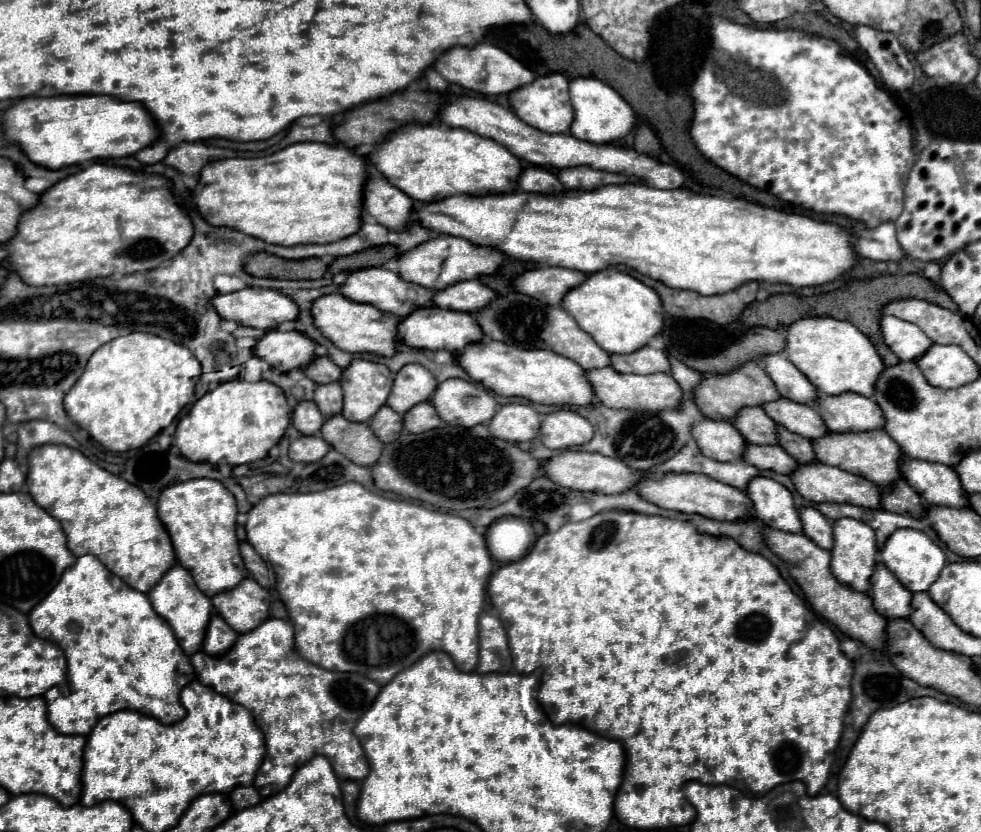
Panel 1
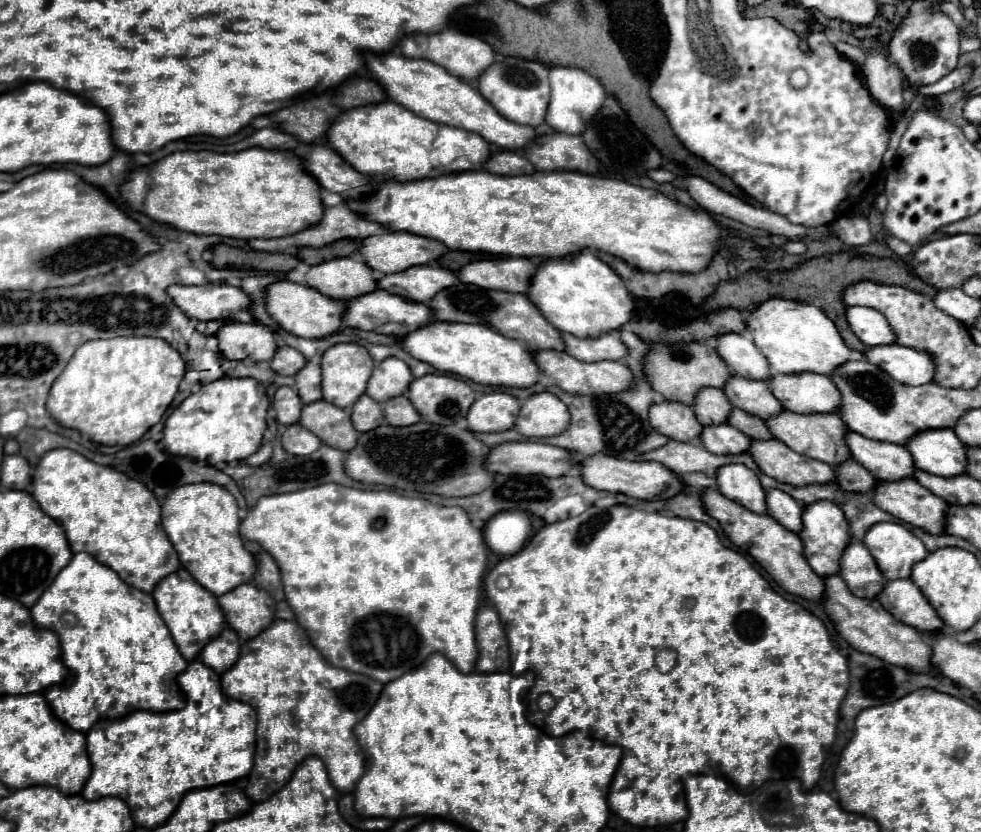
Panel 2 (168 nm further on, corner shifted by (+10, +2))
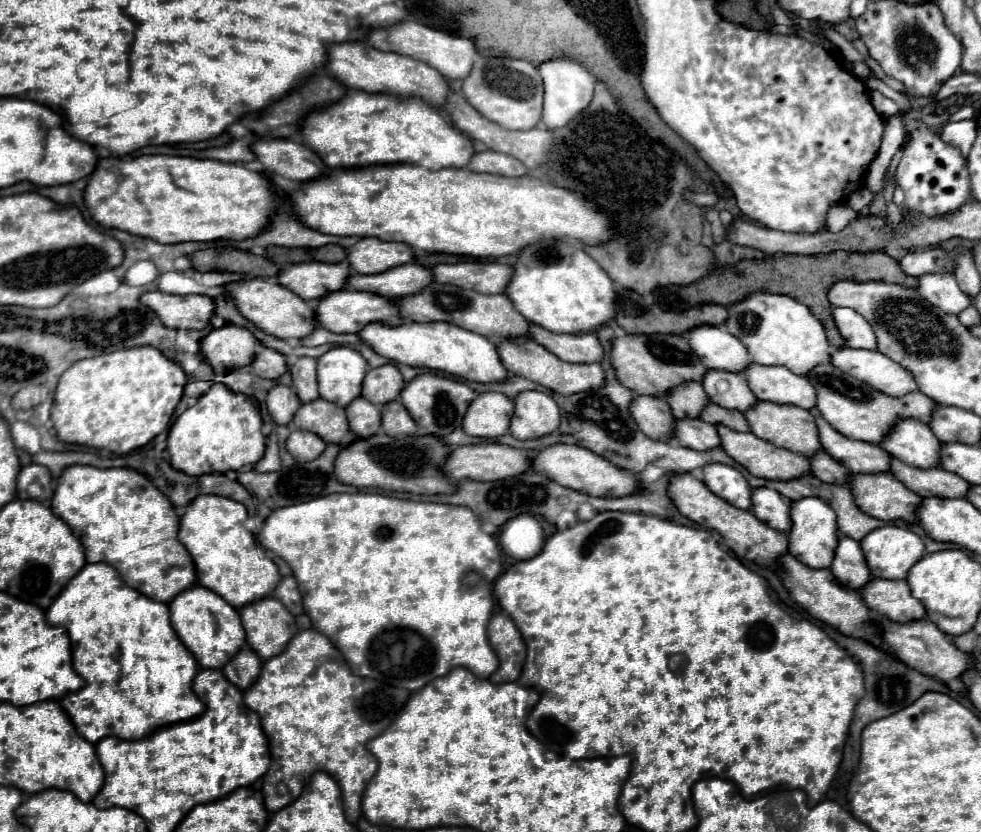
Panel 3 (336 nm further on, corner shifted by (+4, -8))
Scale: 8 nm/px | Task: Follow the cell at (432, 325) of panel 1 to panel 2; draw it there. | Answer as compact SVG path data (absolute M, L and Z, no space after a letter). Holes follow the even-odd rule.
M376 290L372 294L358 296L346 302L346 308L348 308L344 316L346 326L360 328L360 330L374 330L378 334L388 334L388 336L398 336L398 338L410 334L410 330L418 330L418 326L428 326L434 318L434 314L430 314L428 304L410 302L406 298L398 298L396 294L386 294L386 290Z

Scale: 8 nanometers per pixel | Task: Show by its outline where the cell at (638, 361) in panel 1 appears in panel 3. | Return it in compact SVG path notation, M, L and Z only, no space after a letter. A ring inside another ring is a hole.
M538 324L528 326L528 338L566 362L600 362L604 350L594 334L554 334Z

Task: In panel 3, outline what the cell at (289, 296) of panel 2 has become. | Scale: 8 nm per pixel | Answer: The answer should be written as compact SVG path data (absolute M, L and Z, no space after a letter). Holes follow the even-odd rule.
M242 278L238 282L232 282L224 294L228 294L232 298L232 302L236 304L238 312L250 320L256 328L260 328L266 334L272 334L276 338L294 338L300 340L304 336L308 336L314 328L314 308L312 304L300 300L300 296L296 296L294 292L290 292L288 288L280 286L274 280L264 280L264 278Z

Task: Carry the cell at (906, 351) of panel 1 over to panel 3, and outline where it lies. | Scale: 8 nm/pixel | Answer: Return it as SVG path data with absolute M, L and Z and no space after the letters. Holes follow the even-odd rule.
M832 308L832 318L846 346L866 350L876 348L876 336L872 332L872 326L858 312L854 312L852 308Z

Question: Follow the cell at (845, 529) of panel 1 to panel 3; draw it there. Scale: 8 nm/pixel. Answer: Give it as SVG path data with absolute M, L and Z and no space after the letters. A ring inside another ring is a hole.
M808 496L790 504L790 520L792 528L788 532L788 552L810 568L830 568L838 544L836 514L832 512L832 508L828 508L828 504L824 504L820 498Z

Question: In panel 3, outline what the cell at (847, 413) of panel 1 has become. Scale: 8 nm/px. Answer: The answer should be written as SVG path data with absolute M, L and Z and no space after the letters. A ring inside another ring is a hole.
M750 362L744 376L758 400L792 404L806 410L816 406L816 392L812 384L804 376L798 376L784 366L762 366Z

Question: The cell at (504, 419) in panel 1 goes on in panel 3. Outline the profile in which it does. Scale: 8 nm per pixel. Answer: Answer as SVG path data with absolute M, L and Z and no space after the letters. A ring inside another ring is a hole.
M482 392L468 406L462 430L478 438L498 438L506 434L512 412L514 404L508 396L500 392Z

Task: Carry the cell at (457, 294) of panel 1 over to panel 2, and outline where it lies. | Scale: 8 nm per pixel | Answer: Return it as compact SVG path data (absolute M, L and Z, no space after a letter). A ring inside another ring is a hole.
M428 264L408 268L400 274L388 274L378 280L378 288L422 304L428 304L430 298L438 294L438 290L446 290L456 284L462 282L458 282L458 276L454 272L442 266L428 266Z

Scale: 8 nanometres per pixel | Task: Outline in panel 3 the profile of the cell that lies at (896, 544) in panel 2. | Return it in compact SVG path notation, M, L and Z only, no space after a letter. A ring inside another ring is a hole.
M896 524L872 530L860 540L860 548L866 556L870 574L886 580L906 578L908 568L924 556L924 542L920 536Z

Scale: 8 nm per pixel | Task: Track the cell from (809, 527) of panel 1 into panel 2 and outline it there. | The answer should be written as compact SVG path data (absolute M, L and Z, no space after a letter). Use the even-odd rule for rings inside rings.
M768 490L766 504L768 504L768 514L772 514L772 518L780 522L784 528L792 532L802 530L802 510L804 508L790 494L782 490Z

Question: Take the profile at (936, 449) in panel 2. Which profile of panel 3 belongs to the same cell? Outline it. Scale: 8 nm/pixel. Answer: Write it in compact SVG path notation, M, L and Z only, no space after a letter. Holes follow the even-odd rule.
M916 418L896 420L896 424L892 424L892 428L878 446L884 448L890 456L916 468L940 466L940 440L932 434L928 424Z

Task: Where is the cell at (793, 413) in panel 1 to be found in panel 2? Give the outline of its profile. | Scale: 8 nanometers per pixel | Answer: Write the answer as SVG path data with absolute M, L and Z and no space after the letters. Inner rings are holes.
M732 376L724 388L730 402L762 420L770 418L770 414L778 414L778 410L784 410L784 406L770 394L768 382L762 380L746 380L742 376Z

